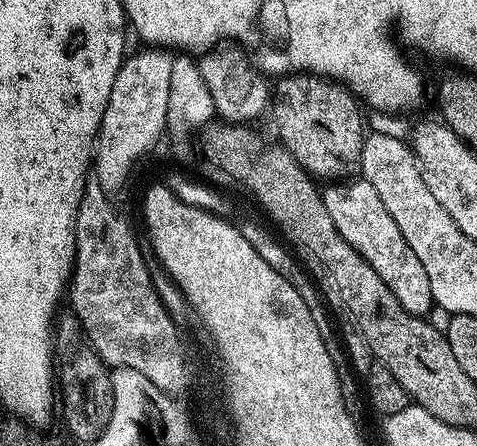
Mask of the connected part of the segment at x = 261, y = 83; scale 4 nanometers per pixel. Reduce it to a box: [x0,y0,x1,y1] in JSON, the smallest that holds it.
[198,43,271,123]

